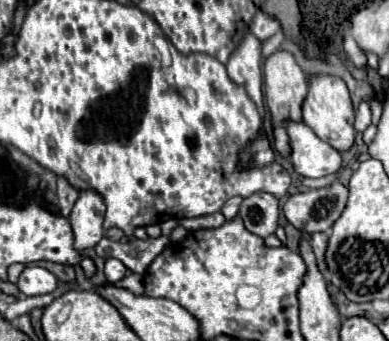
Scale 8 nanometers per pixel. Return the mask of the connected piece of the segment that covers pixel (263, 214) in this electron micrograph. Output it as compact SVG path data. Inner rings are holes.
M255 193L243 199L239 217L249 233L257 237L273 235L279 225L279 203L269 193Z

